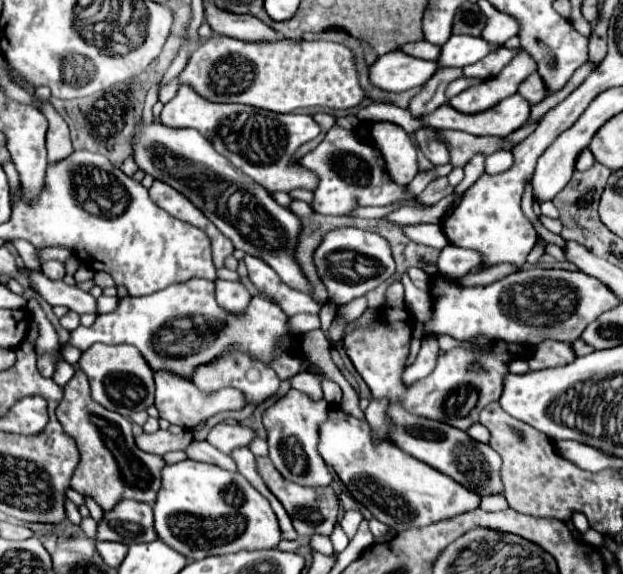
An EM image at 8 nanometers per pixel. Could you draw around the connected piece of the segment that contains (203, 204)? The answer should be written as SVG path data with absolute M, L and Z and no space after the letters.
M158 120L150 124L140 122L132 150L140 170L188 196L236 250L264 260L284 284L314 296L314 286L296 260L298 234L302 232L300 218L290 208L280 206L266 188L234 168L200 132L192 128L166 128Z

